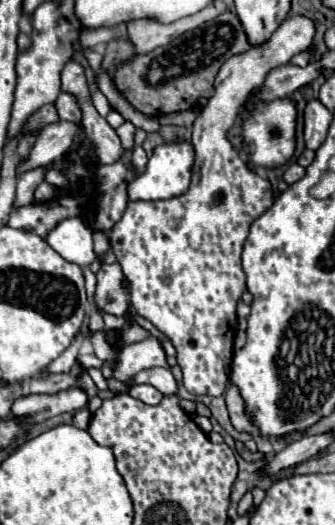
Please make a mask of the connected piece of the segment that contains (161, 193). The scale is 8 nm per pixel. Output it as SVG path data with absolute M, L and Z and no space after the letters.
M169 143L169 145L155 147L145 173L131 175L131 179L127 179L129 201L157 201L157 199L171 199L181 195L189 187L193 159L195 159L195 153L191 143Z

